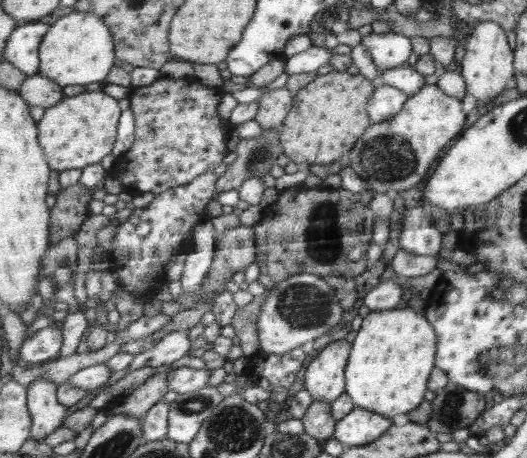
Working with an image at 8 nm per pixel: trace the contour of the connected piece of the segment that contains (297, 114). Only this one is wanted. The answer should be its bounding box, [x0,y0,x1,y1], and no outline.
[278,72,374,164]

